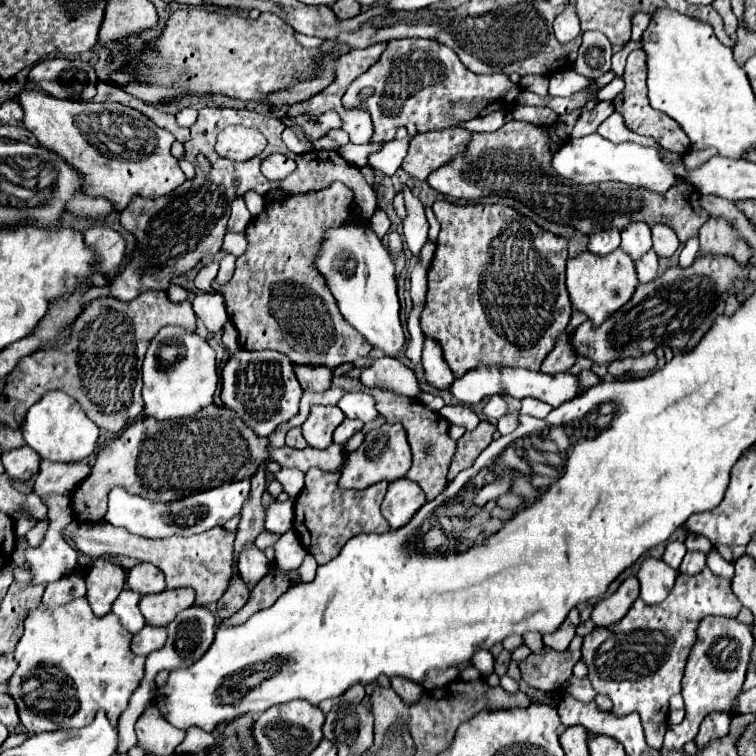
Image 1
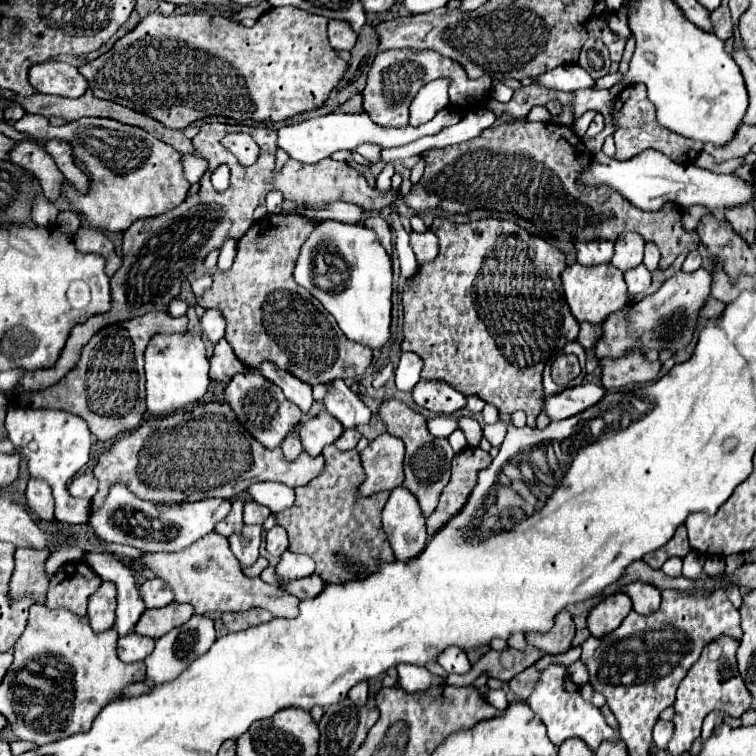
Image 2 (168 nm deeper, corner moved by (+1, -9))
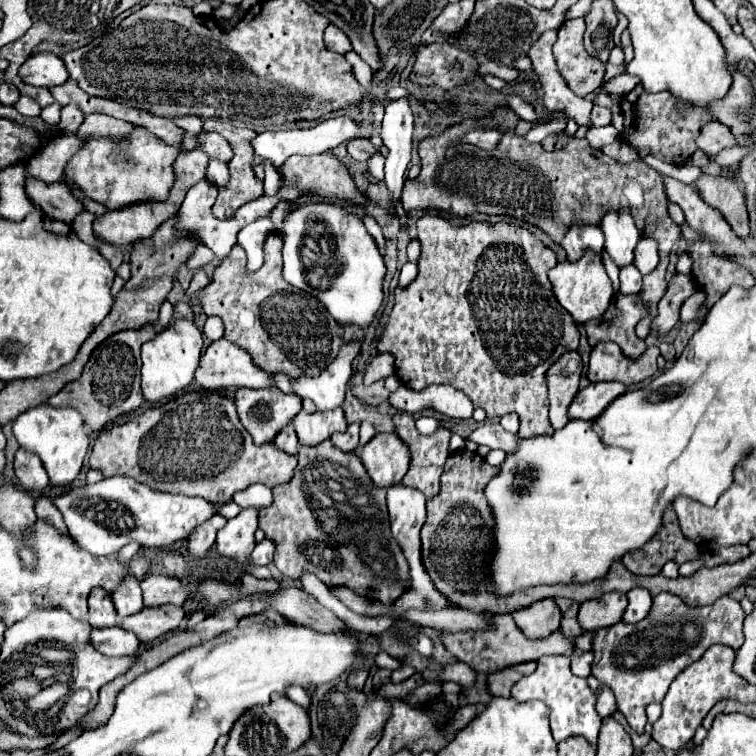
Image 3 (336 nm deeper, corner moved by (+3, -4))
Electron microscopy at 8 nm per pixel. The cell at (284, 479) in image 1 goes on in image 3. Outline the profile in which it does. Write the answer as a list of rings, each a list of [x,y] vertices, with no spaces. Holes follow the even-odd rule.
[[[254,484],[248,486],[242,492],[236,492],[236,496],[232,498],[240,508],[248,508],[248,506],[256,506],[256,510],[266,508],[272,504],[272,490],[266,484]]]

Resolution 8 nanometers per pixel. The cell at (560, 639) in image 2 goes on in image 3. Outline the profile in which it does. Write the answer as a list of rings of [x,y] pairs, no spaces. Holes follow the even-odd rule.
[[[544,598],[536,604],[530,604],[528,608],[516,610],[512,618],[516,620],[516,626],[524,632],[524,636],[544,638],[560,628],[562,612],[552,598]]]

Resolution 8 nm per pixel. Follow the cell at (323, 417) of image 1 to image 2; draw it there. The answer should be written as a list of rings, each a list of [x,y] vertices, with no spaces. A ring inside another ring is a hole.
[[[322,411],[316,417],[302,423],[300,441],[304,445],[304,451],[308,455],[316,457],[322,453],[322,449],[326,445],[334,443],[338,439],[338,435],[342,435],[342,431],[344,431],[344,427],[338,423],[338,419],[326,411]]]

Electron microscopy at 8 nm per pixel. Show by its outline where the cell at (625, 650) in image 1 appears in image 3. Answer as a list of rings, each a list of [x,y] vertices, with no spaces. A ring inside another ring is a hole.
[[[662,592],[654,598],[654,604],[652,604],[652,610],[648,612],[648,616],[644,620],[640,620],[638,624],[618,622],[610,628],[596,632],[594,648],[592,648],[592,652],[594,652],[592,674],[602,684],[612,688],[616,702],[618,702],[618,710],[626,716],[630,728],[634,732],[642,734],[644,726],[646,726],[646,706],[650,702],[662,702],[670,684],[686,666],[690,666],[696,658],[700,658],[714,644],[724,644],[724,646],[730,646],[734,650],[740,648],[740,644],[744,642],[744,634],[742,634],[744,618],[746,618],[746,614],[744,614],[740,602],[730,598],[730,596],[720,596],[714,604],[708,604],[708,606],[690,608],[674,594]]]

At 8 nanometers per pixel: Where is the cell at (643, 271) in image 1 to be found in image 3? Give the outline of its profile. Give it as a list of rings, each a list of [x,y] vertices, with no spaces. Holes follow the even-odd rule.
[[[634,264],[620,268],[620,292],[622,294],[638,294],[642,290],[642,276]]]

